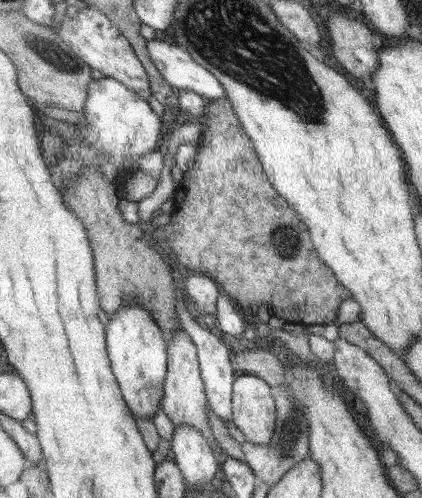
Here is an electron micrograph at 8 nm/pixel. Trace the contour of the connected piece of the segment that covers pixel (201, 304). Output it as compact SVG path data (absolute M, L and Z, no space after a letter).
M191 272L191 276L185 278L185 290L187 290L189 302L201 312L213 314L213 316L219 312L217 302L219 302L219 296L223 294L223 288L215 278Z

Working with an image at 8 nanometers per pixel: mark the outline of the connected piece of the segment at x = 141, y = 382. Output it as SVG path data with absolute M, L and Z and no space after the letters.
M125 306L119 314L113 314L107 326L109 356L113 360L113 372L121 384L123 396L135 416L153 418L165 398L165 382L169 376L169 342L163 328L143 306Z

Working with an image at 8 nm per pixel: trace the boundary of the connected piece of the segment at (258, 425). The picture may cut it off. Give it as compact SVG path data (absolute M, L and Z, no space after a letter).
M243 374L235 380L235 426L245 434L247 442L267 446L277 432L277 398L275 390L267 380Z

